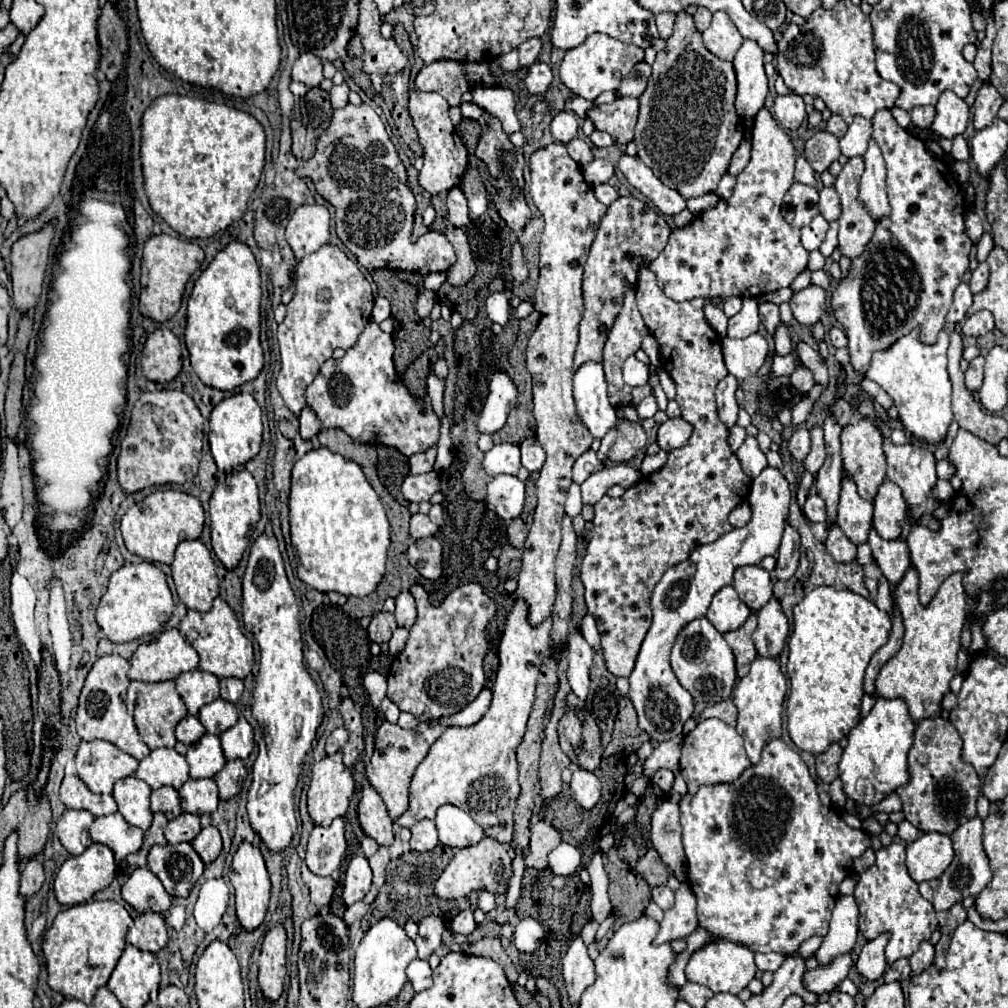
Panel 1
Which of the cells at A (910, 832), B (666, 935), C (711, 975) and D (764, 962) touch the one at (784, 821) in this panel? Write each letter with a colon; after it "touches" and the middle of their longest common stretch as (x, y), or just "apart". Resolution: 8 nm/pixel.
A: apart
B: touches (696, 901)
C: touches (740, 944)
D: touches (771, 951)

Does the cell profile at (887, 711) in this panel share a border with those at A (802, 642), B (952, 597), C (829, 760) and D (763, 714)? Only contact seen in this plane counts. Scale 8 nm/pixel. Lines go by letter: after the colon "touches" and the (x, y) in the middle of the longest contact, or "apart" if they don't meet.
A: touches (853, 727)
B: touches (903, 701)
C: touches (838, 763)
D: apart

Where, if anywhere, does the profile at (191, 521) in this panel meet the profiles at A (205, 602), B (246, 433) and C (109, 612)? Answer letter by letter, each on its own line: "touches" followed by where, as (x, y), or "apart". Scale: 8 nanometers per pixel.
A: touches (177, 546)
B: apart
C: touches (149, 561)

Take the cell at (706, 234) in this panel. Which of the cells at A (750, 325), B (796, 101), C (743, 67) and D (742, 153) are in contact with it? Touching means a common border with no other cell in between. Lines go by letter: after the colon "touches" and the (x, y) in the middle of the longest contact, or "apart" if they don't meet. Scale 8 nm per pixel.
A: touches (751, 296)
B: touches (778, 123)
C: touches (757, 112)
D: touches (749, 158)

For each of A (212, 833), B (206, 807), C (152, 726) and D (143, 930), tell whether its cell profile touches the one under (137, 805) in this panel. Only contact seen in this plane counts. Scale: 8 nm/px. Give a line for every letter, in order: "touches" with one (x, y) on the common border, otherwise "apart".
A: apart
B: apart
C: apart
D: apart

